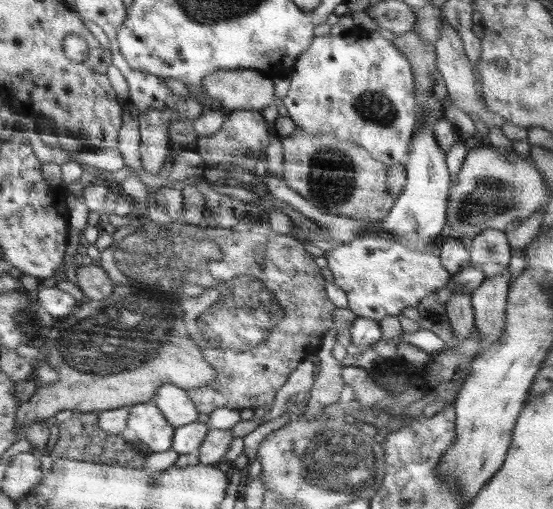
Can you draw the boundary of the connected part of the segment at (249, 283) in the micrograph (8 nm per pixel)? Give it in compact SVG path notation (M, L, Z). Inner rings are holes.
M143 215L142 228L118 227L112 234L111 245L99 255L100 266L114 284L151 285L168 295L183 293L183 289L199 289L199 286L209 289L213 286L219 291L219 301L197 319L199 328L193 326L193 313L199 313L199 301L183 301L183 297L179 297L179 307L183 309L183 323L189 337L203 343L201 350L205 362L215 366L217 372L215 381L188 390L189 398L199 414L209 415L219 407L239 411L250 409L259 414L266 412L275 403L277 391L287 383L289 375L301 361L318 353L325 334L334 327L333 311L336 307L326 294L327 281L313 260L315 256L305 250L299 237L291 233L275 233L268 228L265 217L261 218L251 221L251 217L247 216L247 221L239 221L233 231L231 228L210 228L202 224L194 226L179 219L173 219L170 225L159 225Z

